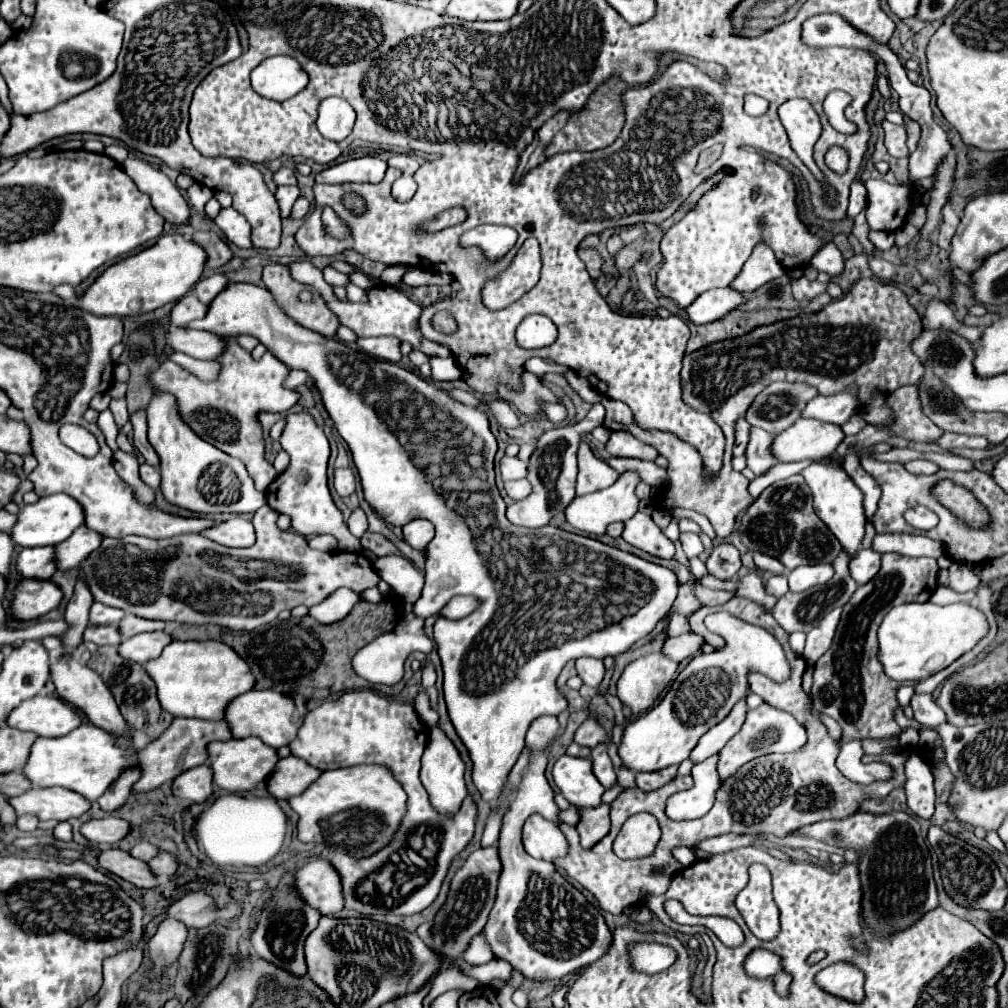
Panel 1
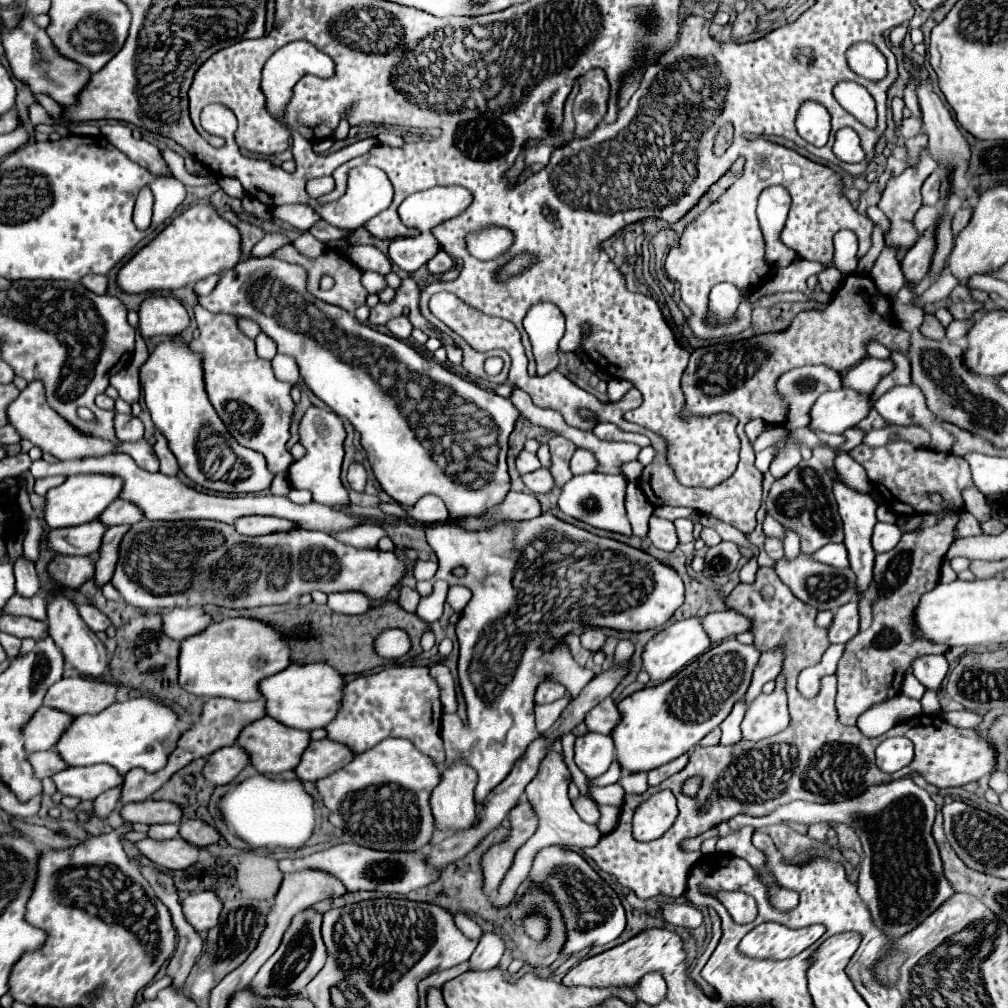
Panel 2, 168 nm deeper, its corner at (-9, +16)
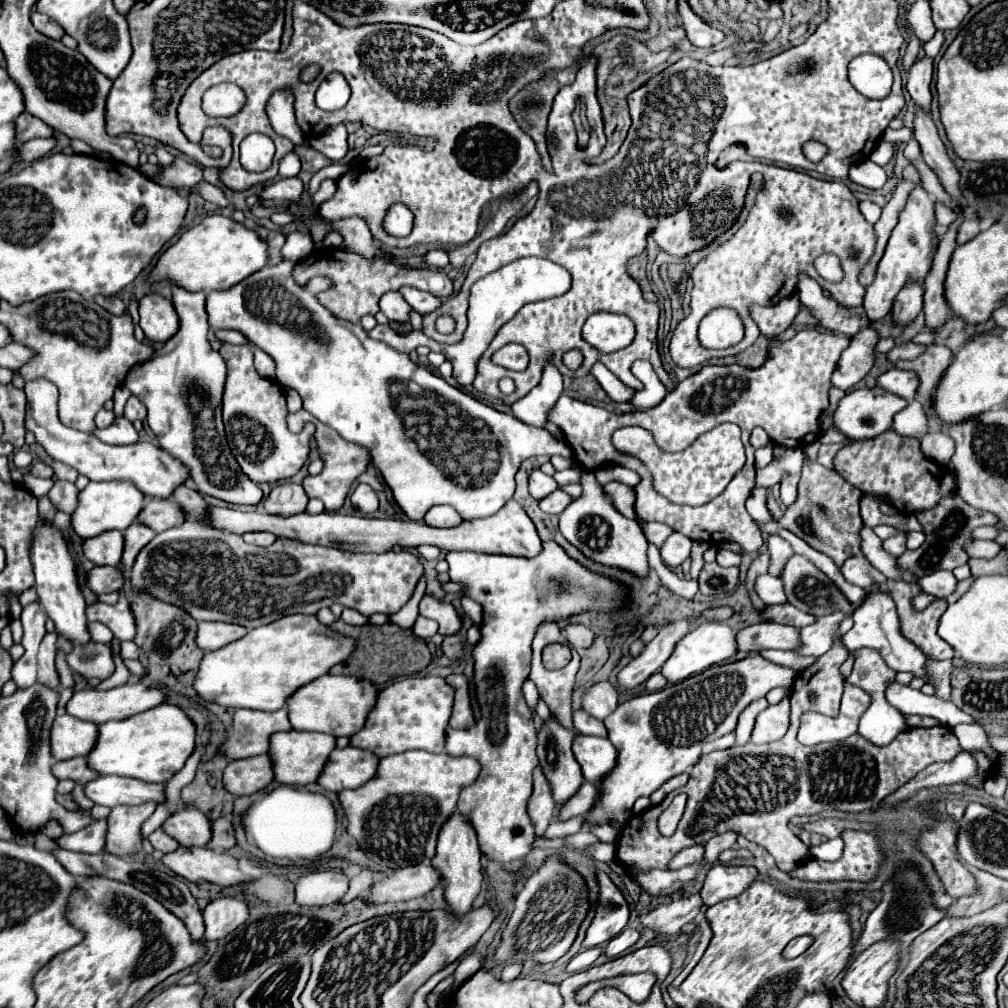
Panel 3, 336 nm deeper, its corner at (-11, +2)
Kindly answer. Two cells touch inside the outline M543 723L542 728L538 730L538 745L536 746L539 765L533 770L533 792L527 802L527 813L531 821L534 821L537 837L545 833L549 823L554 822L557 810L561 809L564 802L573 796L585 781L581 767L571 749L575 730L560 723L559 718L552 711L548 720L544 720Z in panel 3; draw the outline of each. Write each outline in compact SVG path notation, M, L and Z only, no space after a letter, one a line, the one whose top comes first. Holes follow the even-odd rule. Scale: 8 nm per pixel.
M550 711L548 720L544 720L543 723L542 728L538 730L536 753L543 774L546 775L547 782L550 783L551 795L554 797L555 811L557 812L564 805L564 802L578 791L585 778L571 749L575 730L560 723L559 718L552 711Z
M540 765L533 770L533 792L527 802L527 813L531 821L534 821L537 837L541 837L549 823L554 822L555 801L551 795L550 783L547 782Z

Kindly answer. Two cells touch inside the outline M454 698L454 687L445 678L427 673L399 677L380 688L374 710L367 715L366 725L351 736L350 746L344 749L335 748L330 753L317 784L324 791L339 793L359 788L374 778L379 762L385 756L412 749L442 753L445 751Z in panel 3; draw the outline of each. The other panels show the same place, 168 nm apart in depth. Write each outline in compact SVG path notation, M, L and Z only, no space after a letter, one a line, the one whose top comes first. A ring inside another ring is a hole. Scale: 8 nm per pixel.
M420 673L399 677L380 688L374 710L369 711L362 730L351 736L351 746L371 750L381 759L412 749L442 753L454 698L454 687L438 675Z
M355 746L335 748L320 773L317 784L335 793L355 789L374 778L381 758Z

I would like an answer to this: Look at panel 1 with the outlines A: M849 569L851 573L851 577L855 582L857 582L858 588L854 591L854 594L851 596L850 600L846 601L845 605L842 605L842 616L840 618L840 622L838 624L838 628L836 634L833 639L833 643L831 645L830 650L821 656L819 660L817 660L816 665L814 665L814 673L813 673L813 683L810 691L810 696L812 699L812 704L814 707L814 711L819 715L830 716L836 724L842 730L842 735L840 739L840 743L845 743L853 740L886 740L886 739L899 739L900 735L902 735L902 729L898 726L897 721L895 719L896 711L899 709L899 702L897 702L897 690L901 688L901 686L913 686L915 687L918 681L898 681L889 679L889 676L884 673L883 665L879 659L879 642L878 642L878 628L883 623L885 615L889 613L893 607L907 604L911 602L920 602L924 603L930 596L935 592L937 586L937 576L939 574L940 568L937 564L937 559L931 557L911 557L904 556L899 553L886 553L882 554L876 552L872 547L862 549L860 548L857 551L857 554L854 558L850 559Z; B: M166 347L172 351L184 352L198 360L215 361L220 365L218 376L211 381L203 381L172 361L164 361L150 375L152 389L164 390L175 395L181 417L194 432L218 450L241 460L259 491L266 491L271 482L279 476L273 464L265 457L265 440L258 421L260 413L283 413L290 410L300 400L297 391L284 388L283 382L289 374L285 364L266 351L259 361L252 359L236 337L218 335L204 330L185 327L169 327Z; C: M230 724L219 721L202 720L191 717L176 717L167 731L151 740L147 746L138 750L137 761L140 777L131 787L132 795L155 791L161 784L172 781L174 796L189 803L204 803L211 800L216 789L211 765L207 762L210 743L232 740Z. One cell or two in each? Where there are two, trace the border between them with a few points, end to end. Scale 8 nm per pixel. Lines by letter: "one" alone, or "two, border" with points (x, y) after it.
A: two, border (882, 555), (880, 568), (876, 574), (865, 583), (858, 585)
B: two, border (220, 335), (223, 351), (216, 357), (216, 360)
C: two, border (207, 762), (190, 767), (172, 781)

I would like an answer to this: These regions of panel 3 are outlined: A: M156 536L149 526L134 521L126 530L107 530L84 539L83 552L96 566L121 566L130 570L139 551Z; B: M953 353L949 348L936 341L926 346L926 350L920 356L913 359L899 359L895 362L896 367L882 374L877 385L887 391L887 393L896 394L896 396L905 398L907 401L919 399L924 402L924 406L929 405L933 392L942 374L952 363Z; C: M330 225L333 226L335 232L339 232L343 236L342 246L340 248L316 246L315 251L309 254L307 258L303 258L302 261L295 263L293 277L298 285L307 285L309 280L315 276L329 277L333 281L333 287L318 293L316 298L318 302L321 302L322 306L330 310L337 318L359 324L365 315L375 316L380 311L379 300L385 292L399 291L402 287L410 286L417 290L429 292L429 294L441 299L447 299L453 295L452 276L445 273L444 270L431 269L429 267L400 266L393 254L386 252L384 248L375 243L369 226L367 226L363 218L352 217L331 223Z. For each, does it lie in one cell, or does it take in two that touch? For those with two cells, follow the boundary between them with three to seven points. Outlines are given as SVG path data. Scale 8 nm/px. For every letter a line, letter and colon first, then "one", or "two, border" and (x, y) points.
A: two, border (123, 531), (124, 546), (120, 565)
B: two, border (895, 367), (911, 369), (917, 375), (918, 386), (916, 395), (918, 397)
C: two, border (340, 247), (362, 253), (366, 257), (376, 256), (384, 250)

